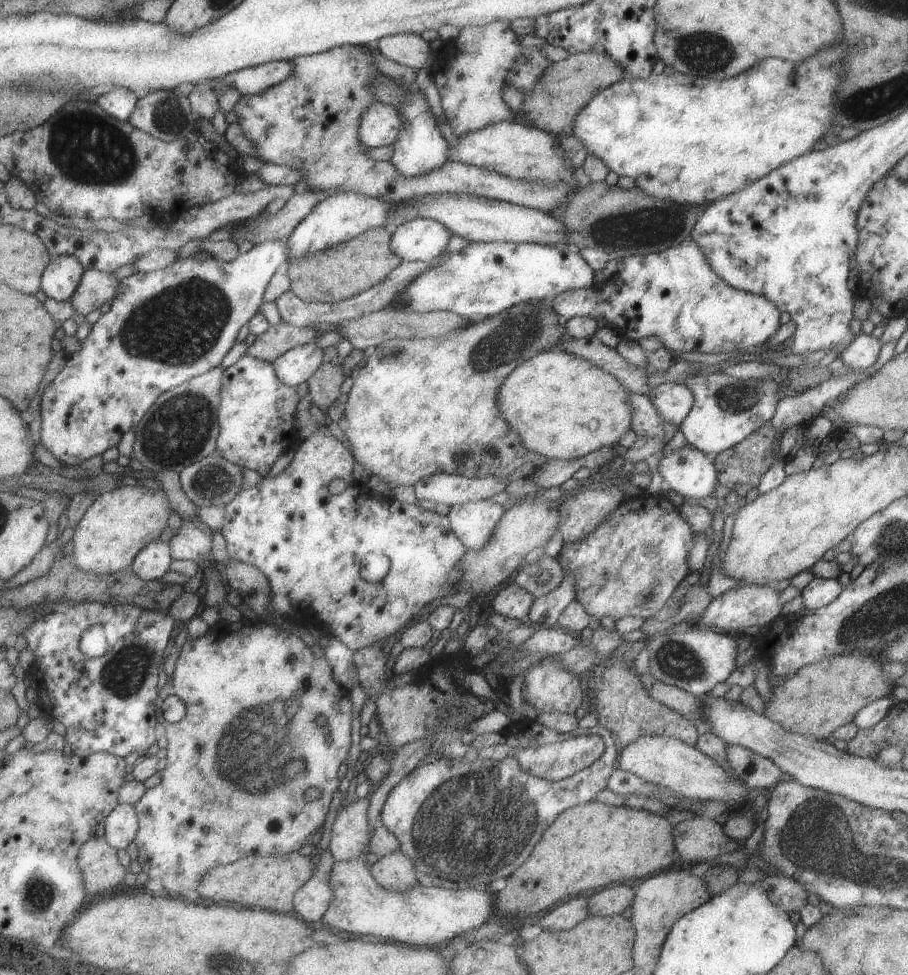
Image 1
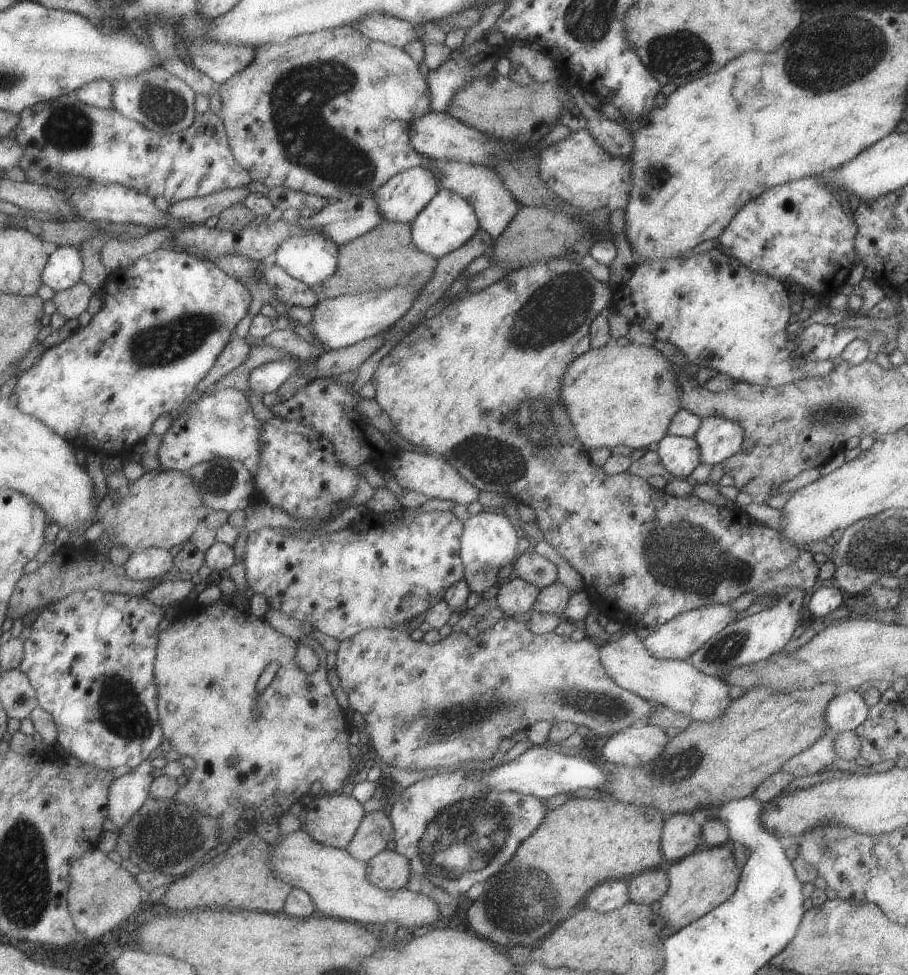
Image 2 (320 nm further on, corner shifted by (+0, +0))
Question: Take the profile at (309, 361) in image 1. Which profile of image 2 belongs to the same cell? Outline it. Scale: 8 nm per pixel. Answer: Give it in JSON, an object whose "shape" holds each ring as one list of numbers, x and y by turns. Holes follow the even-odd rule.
{"shape":[[293,358,271,361,255,367,249,371,248,387,257,396,268,392,276,392,281,383,296,372,297,365,298,360]]}

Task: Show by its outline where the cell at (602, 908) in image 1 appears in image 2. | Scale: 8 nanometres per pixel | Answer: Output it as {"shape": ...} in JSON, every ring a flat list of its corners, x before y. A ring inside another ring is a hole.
{"shape":[[645,869,628,879,630,900,642,905,649,905,659,900,668,889,667,873,664,870]]}

